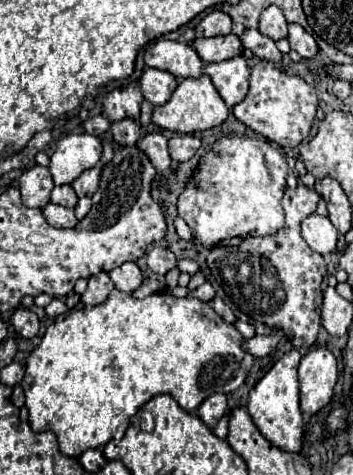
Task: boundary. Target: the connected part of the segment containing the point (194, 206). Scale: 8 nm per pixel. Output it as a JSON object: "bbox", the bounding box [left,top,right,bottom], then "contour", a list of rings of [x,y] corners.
{"bbox":[179,136,289,248],"contour":[[[227,136],[213,144],[213,148],[199,160],[197,170],[187,182],[185,190],[179,196],[179,216],[195,230],[197,242],[205,248],[213,248],[221,240],[235,236],[269,236],[275,234],[283,224],[281,198],[287,188],[289,166],[287,160],[265,140],[247,138],[247,136]]]}

